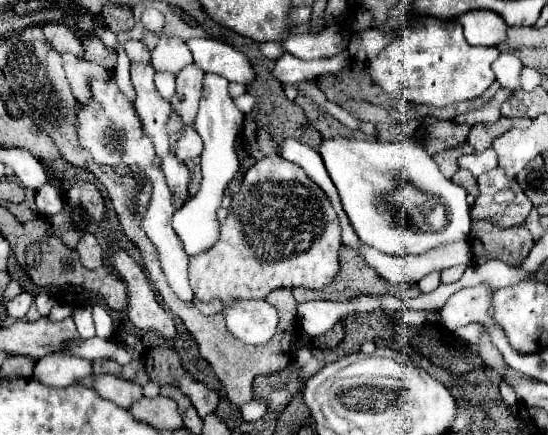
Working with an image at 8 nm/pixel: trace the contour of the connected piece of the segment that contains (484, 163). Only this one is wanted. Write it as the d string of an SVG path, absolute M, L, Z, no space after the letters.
M491 148L481 152L481 154L475 154L475 152L473 154L463 154L459 158L459 166L469 170L475 178L479 178L483 172L489 172L489 170L497 168L497 154Z

